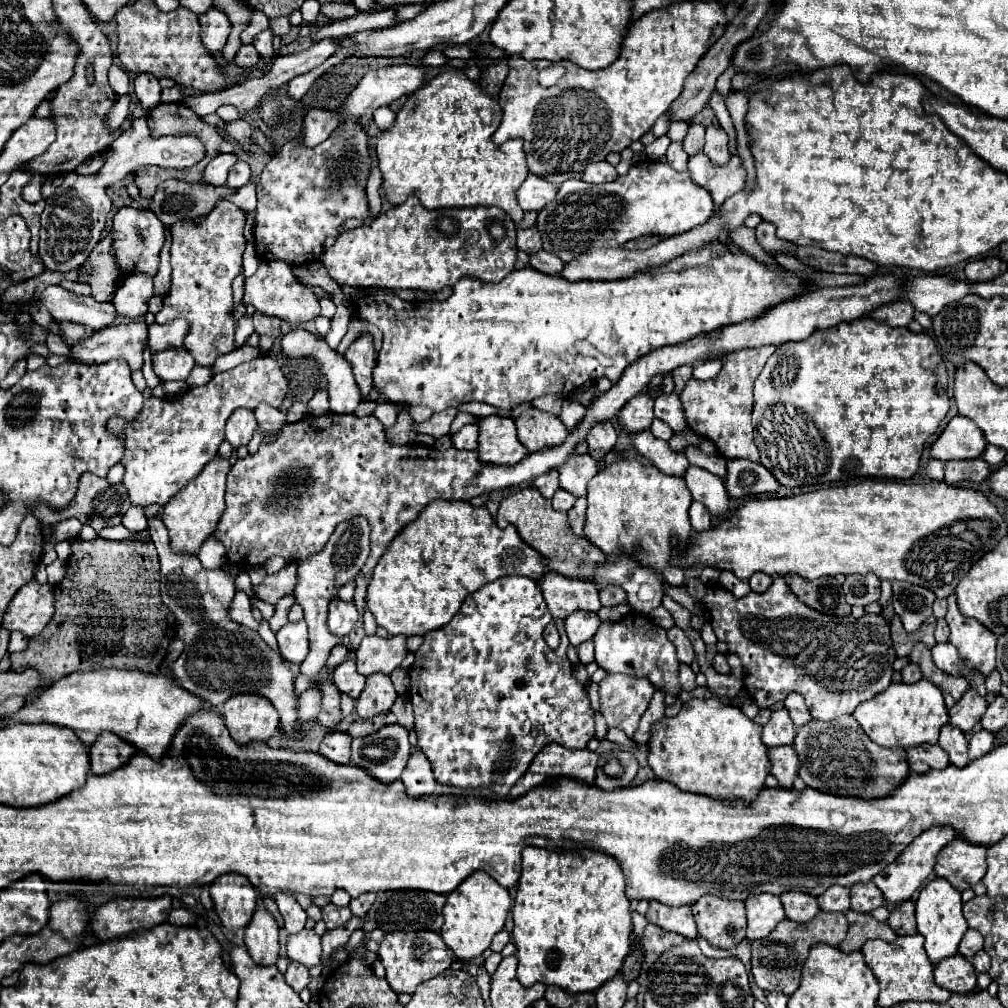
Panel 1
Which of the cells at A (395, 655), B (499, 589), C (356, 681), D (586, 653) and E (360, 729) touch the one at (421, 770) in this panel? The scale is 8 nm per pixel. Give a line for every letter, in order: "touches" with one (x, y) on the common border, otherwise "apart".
A: apart
B: touches (429, 763)
C: apart
D: apart
E: apart

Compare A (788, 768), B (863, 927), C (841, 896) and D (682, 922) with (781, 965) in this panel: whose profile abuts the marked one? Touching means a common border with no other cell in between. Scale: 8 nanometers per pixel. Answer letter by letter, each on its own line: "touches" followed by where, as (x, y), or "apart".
A: apart
B: touches (846, 930)
C: touches (832, 911)
D: apart

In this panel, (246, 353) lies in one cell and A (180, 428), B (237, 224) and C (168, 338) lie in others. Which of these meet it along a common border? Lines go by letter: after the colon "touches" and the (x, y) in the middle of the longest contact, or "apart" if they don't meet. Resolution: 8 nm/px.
A: touches (237, 365)
B: touches (222, 356)
C: apart

